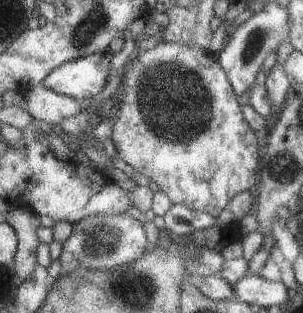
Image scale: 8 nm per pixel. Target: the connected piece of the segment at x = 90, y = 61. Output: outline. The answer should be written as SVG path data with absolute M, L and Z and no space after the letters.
M103 51L61 64L43 77L38 85L82 102L87 101L107 85L111 56Z

